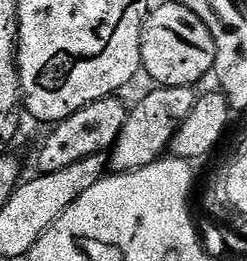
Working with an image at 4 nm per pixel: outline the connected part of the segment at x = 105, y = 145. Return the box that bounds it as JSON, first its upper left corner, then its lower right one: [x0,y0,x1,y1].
[38,96,128,173]

